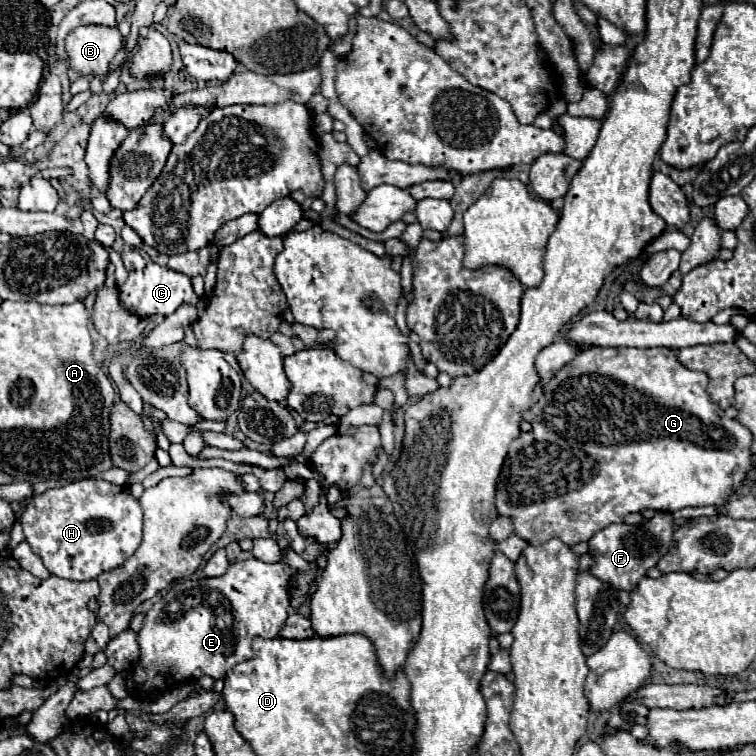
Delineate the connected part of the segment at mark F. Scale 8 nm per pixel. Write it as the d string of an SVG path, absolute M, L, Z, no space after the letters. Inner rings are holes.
M655 512L655 516L649 522L641 522L637 526L629 524L611 524L589 540L589 554L593 556L593 564L589 572L599 578L601 582L607 582L619 590L633 590L637 582L645 576L649 568L653 568L659 558L663 558L669 552L669 546L673 542L673 516L669 512Z

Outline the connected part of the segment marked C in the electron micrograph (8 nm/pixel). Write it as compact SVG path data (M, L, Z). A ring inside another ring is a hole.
M147 262L147 266L143 270L129 272L129 278L119 288L119 300L121 300L123 308L129 310L131 314L149 318L149 316L169 316L183 304L195 304L197 294L193 292L189 276L177 274L175 270L169 270L155 262Z

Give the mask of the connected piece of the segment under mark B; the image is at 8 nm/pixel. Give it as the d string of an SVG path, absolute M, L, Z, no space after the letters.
M77 26L65 38L69 66L83 76L103 76L121 48L121 32L109 26Z

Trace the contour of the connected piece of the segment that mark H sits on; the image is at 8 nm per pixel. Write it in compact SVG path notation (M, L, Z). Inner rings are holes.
M85 478L71 482L63 488L53 488L43 494L35 494L21 516L23 534L31 550L43 560L45 568L61 578L69 580L93 580L105 570L113 570L125 562L133 550L141 544L141 524L143 514L139 502L129 494L127 486L113 486L105 480Z

